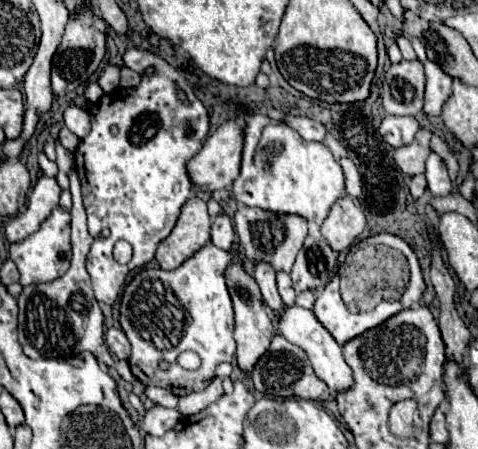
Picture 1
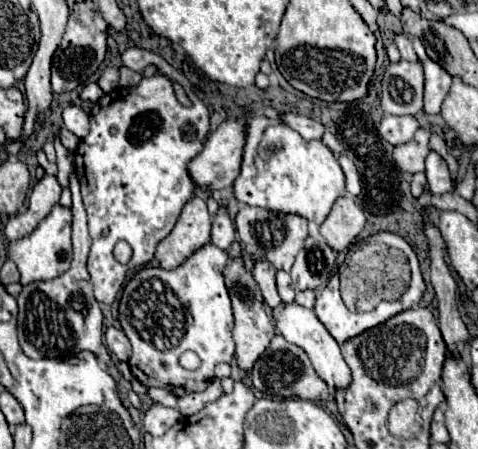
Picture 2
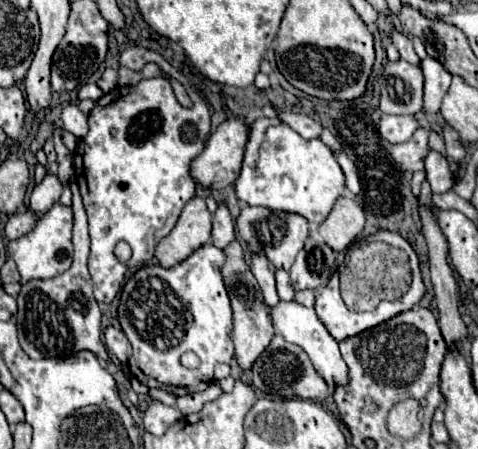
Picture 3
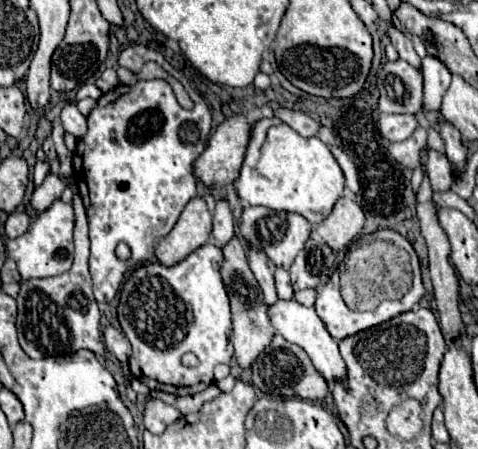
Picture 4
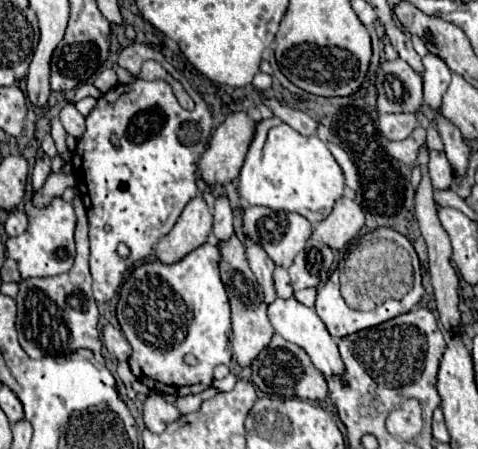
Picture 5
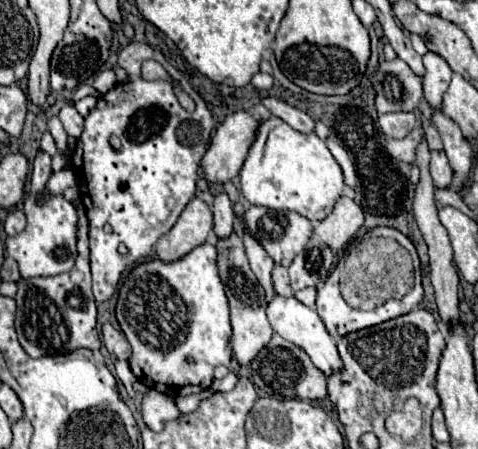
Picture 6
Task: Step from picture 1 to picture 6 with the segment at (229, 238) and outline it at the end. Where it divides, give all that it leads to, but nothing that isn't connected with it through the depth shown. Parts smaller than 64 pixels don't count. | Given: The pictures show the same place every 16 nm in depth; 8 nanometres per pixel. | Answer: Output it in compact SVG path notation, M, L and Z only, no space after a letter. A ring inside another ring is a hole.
M218 194L214 200L214 236L228 238L234 232L234 210L228 200L228 194Z

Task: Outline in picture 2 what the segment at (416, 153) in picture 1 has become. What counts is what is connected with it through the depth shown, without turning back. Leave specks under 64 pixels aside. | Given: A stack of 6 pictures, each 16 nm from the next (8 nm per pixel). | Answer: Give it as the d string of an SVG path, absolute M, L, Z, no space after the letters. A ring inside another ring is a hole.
M420 128L420 130L414 134L414 140L412 140L412 142L392 148L394 162L398 164L398 168L400 168L402 172L408 172L408 174L424 172L424 162L426 162L426 156L428 156L428 152L430 152L430 146L428 146L430 134L432 134L430 130Z

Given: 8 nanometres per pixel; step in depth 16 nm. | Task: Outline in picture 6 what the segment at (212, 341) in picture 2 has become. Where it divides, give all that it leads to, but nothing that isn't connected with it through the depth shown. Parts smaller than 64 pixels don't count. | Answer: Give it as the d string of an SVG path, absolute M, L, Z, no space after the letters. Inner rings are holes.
M202 244L172 264L160 260L142 262L122 282L116 318L132 346L130 370L146 386L174 392L184 388L202 392L210 388L214 368L230 362L230 308L220 282L216 256L216 246ZM186 356L192 356L196 364L188 364Z

